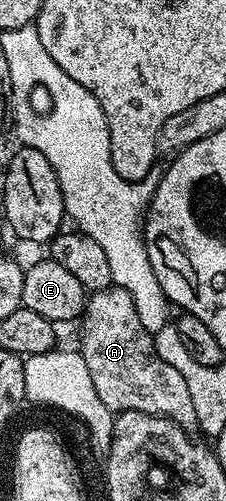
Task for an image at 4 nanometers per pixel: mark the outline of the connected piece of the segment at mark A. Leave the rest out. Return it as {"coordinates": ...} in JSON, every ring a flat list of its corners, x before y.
{"coordinates":[[110,286,90,293,83,309,82,324,81,353,89,366,94,389,111,413,137,410,164,416,188,430,198,425,189,385,181,378,181,373,157,354,154,335,141,326,141,318,137,318,137,309,133,307,133,298,129,298,128,291]]}

